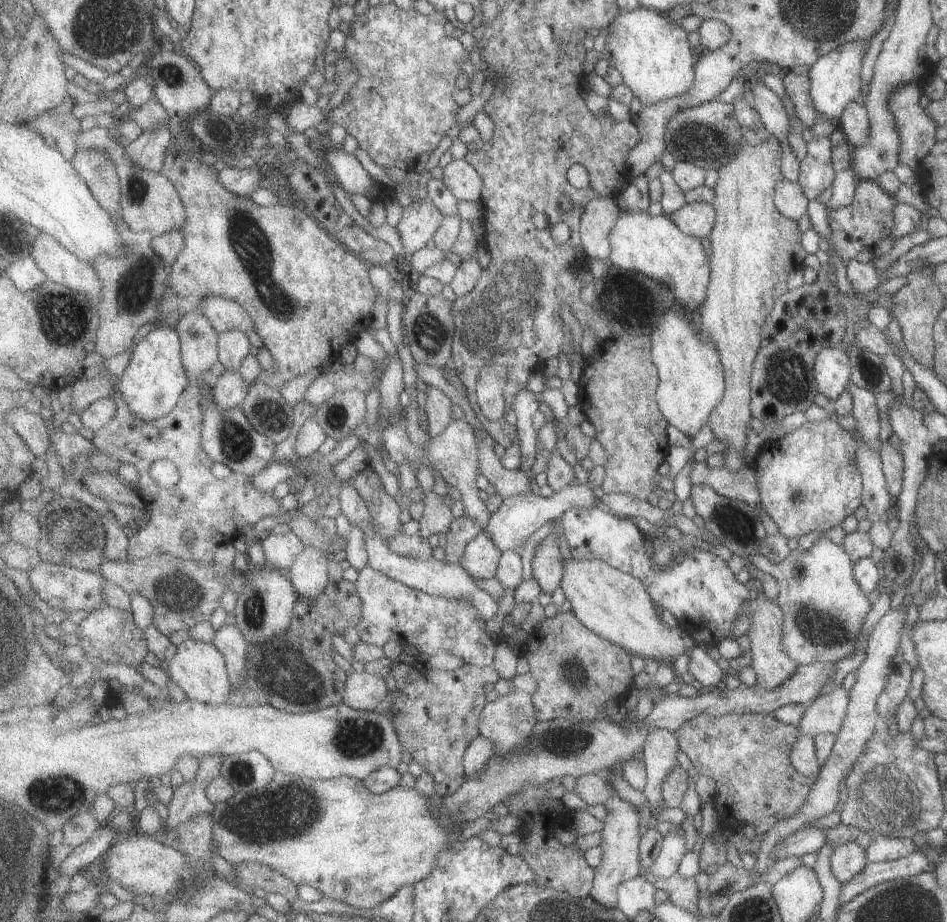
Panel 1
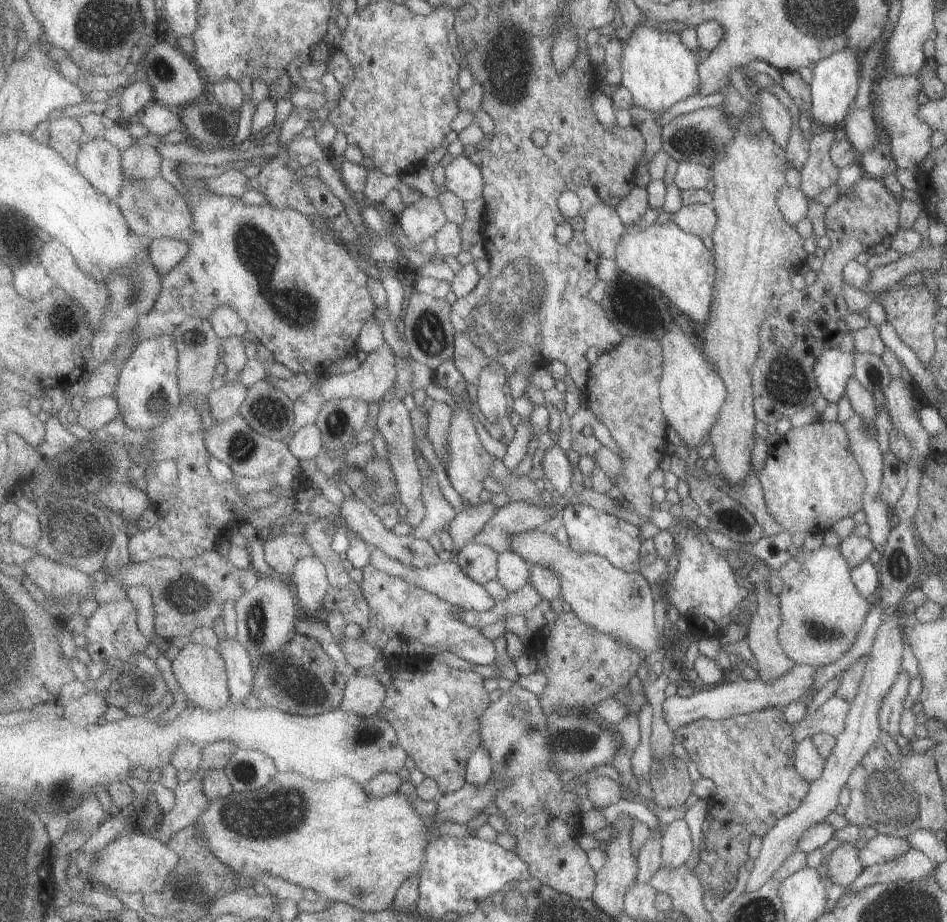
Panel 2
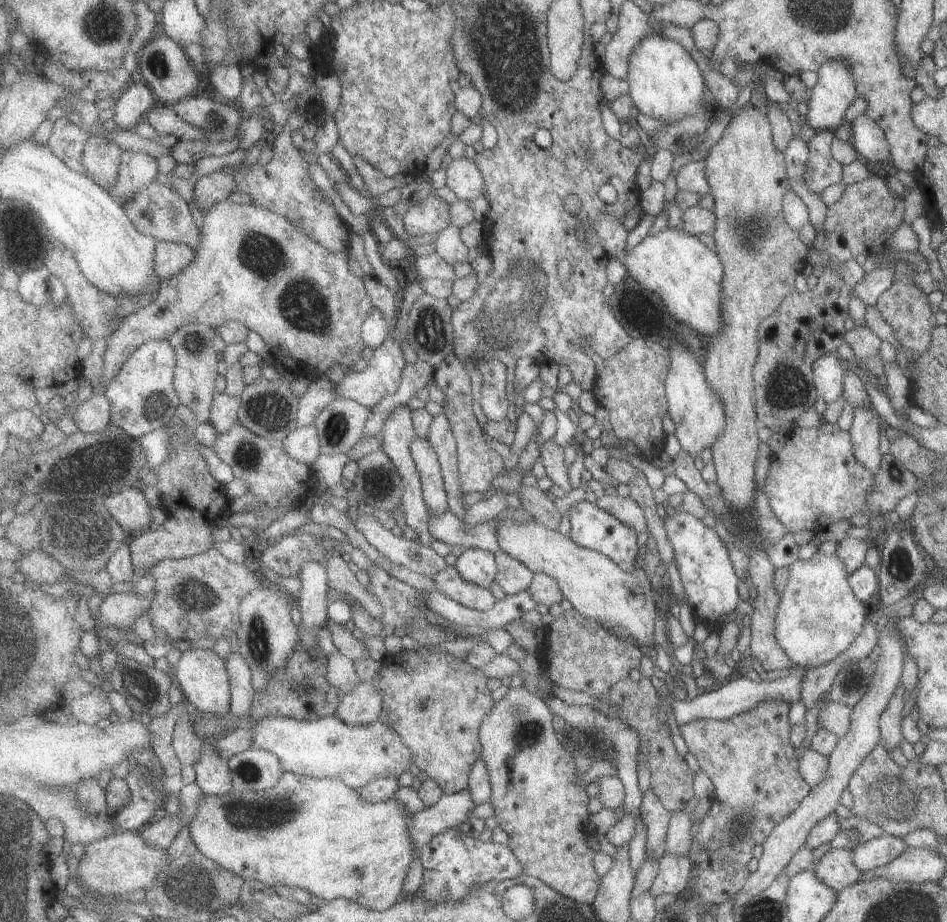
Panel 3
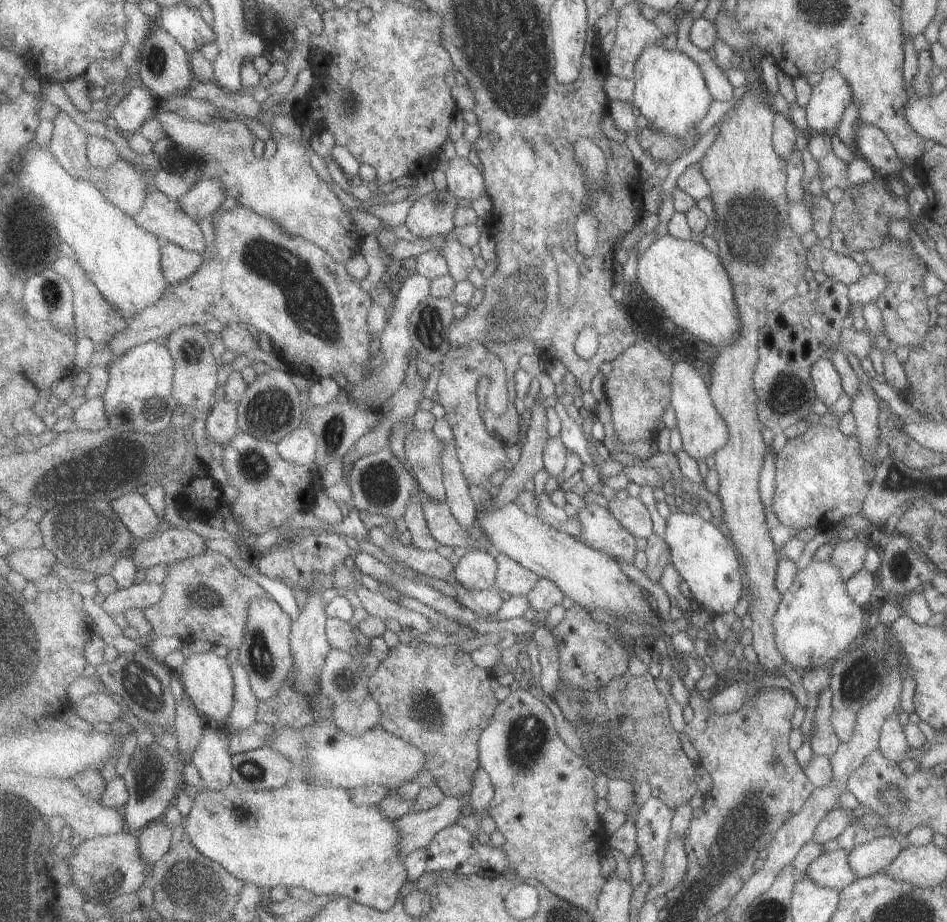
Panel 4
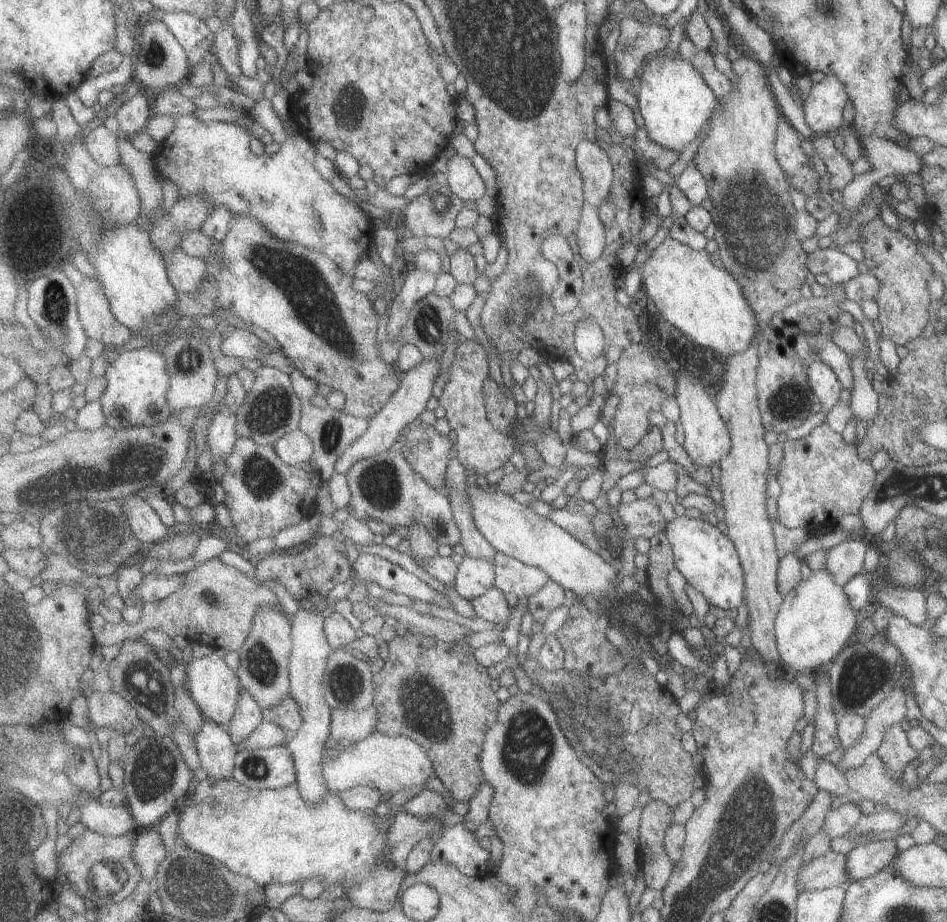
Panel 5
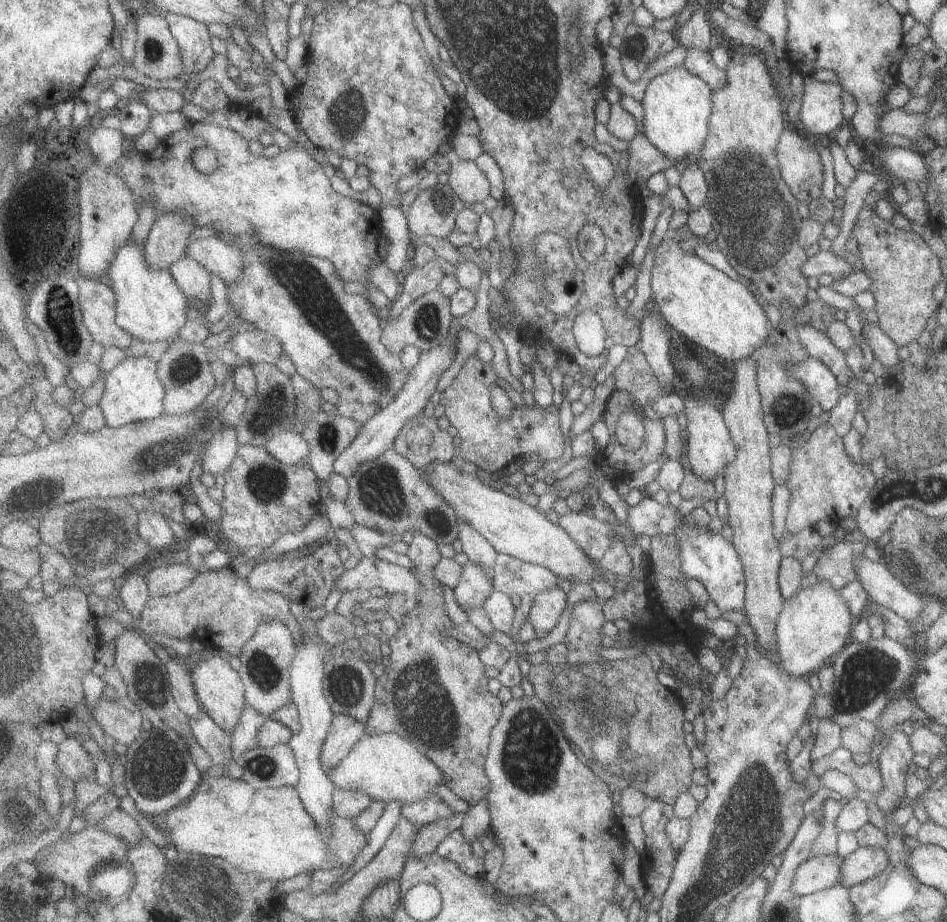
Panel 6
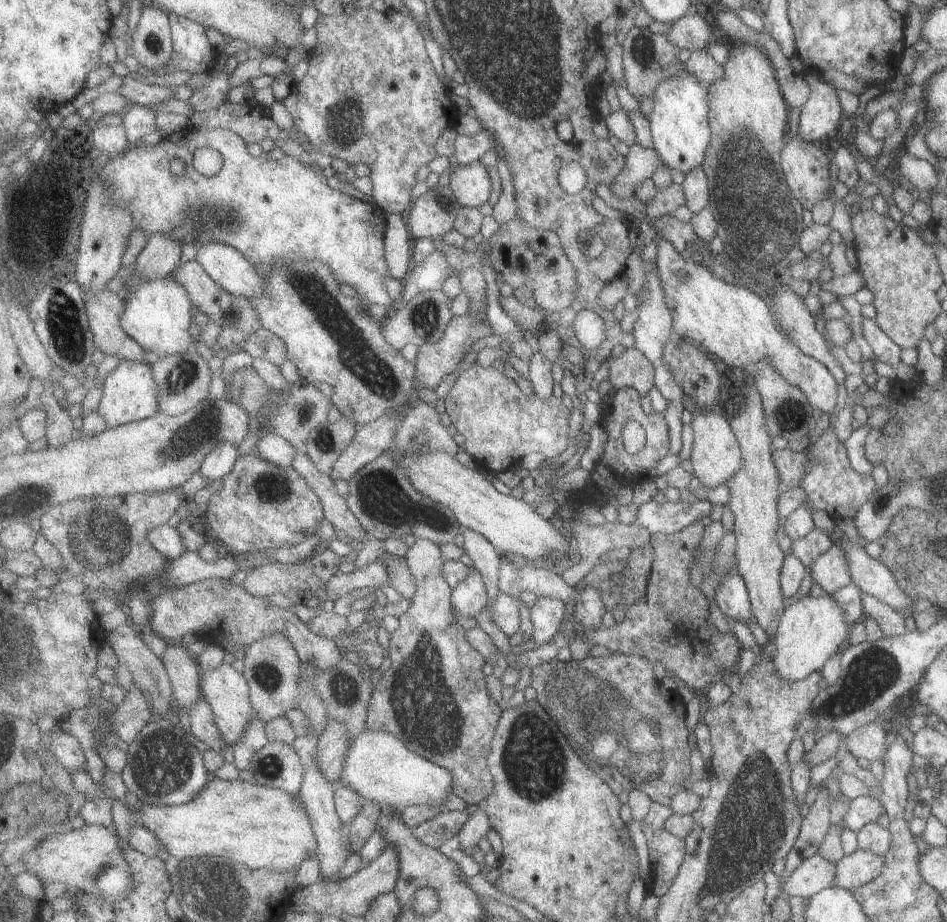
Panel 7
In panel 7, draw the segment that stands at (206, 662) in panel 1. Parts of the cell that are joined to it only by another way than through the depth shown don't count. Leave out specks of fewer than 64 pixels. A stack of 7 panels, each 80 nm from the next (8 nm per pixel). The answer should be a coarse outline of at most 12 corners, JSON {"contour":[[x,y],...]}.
{"contour":[[201,670],[201,696],[231,745],[256,712],[245,675]]}

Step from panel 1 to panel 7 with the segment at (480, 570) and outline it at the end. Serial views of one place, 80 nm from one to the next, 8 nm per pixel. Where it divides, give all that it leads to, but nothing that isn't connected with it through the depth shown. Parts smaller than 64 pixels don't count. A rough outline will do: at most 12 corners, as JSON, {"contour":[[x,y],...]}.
{"contour":[[473,572],[452,591],[452,614],[477,617],[488,607],[483,576]]}

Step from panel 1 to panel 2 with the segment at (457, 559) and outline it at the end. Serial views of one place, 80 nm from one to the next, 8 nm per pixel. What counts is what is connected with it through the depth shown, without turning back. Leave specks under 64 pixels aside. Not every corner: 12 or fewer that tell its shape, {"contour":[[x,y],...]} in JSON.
{"contour":[[488,501],[465,507],[447,529],[453,556],[472,542],[499,510]]}

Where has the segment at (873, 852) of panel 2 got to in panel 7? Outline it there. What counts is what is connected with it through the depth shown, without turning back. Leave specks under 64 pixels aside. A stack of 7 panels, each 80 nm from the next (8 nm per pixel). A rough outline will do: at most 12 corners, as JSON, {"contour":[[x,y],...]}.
{"contour":[[857,848],[837,863],[834,886],[851,891],[882,873],[884,856]]}

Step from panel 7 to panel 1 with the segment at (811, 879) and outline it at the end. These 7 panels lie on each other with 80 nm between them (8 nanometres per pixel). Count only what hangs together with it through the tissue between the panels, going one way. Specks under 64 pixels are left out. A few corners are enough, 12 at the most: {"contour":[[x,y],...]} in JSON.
{"contour":[[855,841],[833,852],[837,880],[847,882],[866,866],[865,850]]}

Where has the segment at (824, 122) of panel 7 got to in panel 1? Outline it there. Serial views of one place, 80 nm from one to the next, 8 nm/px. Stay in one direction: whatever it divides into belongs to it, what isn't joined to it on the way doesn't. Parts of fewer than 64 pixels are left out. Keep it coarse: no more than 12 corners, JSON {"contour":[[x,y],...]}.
{"contour":[[871,38],[845,42],[810,68],[822,119],[838,123],[857,99]]}

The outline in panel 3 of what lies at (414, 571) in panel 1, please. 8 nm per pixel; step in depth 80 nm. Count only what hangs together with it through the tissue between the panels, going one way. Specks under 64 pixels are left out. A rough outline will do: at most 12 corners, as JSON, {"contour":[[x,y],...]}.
{"contour":[[456,564],[431,578],[441,592],[467,608],[498,602],[491,588],[467,582]]}

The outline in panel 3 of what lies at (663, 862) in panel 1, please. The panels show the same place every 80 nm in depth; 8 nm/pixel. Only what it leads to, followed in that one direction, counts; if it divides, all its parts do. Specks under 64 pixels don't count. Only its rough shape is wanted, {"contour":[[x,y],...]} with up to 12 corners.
{"contour":[[673,814],[665,854],[689,856],[693,848],[691,816]]}

